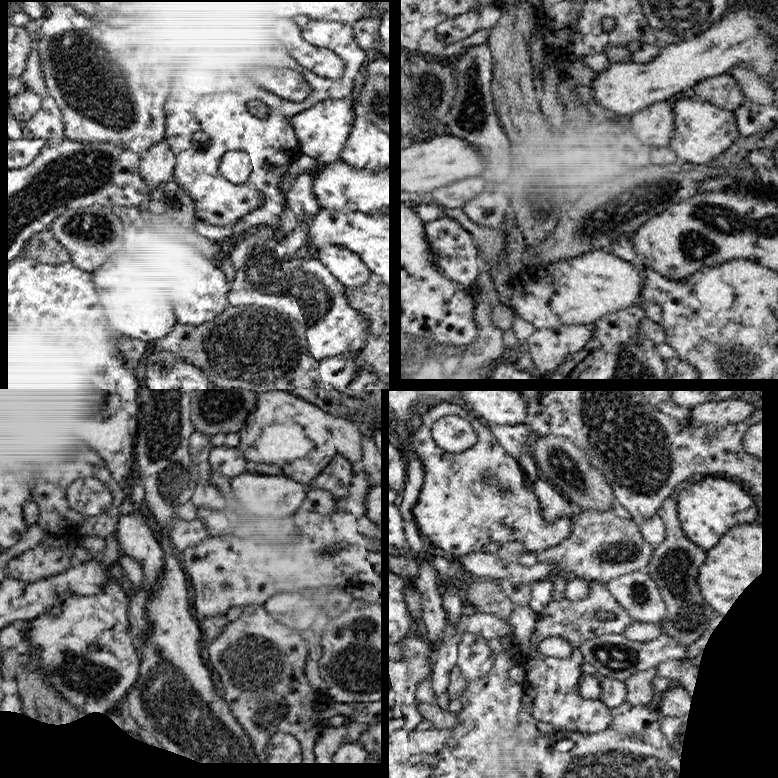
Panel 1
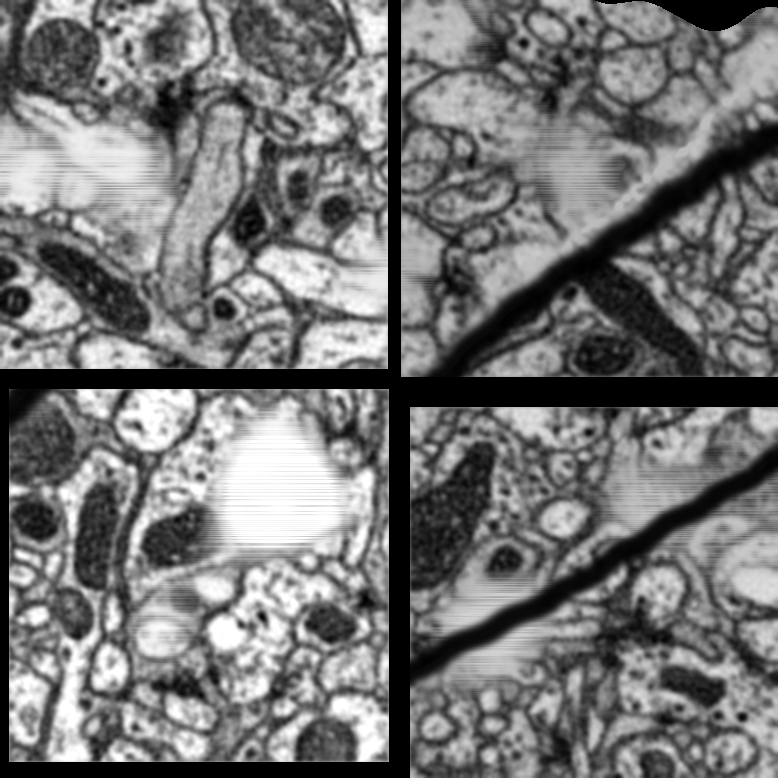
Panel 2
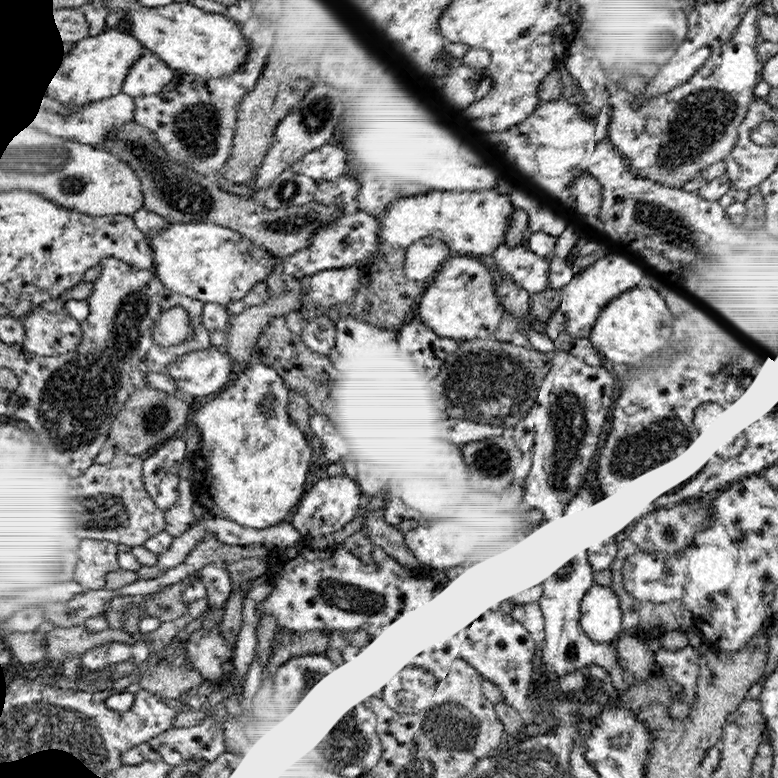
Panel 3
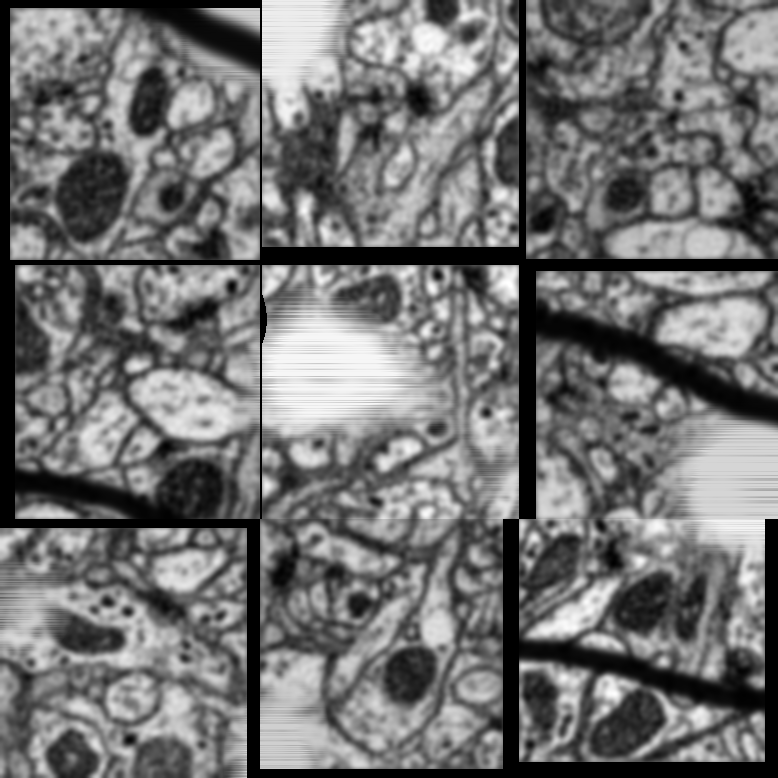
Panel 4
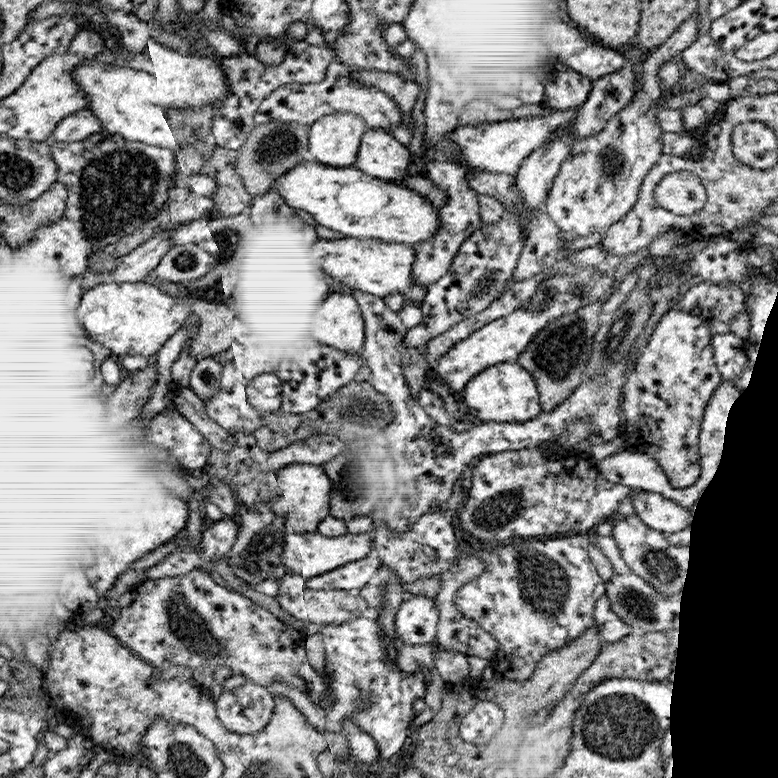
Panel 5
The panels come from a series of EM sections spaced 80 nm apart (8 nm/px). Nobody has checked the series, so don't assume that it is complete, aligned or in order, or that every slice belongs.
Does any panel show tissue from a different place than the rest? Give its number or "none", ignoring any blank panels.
none

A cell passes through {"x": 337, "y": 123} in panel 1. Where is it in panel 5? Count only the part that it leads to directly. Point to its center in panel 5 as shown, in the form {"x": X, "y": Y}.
{"x": 380, "y": 155}

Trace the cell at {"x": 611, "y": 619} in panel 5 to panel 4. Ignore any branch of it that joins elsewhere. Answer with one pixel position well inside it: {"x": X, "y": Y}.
{"x": 509, "y": 53}

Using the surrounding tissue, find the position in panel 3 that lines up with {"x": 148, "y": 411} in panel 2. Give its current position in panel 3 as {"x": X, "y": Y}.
{"x": 618, "y": 327}

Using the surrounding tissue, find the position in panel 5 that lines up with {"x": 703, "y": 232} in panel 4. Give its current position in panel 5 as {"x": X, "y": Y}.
{"x": 358, "y": 187}

